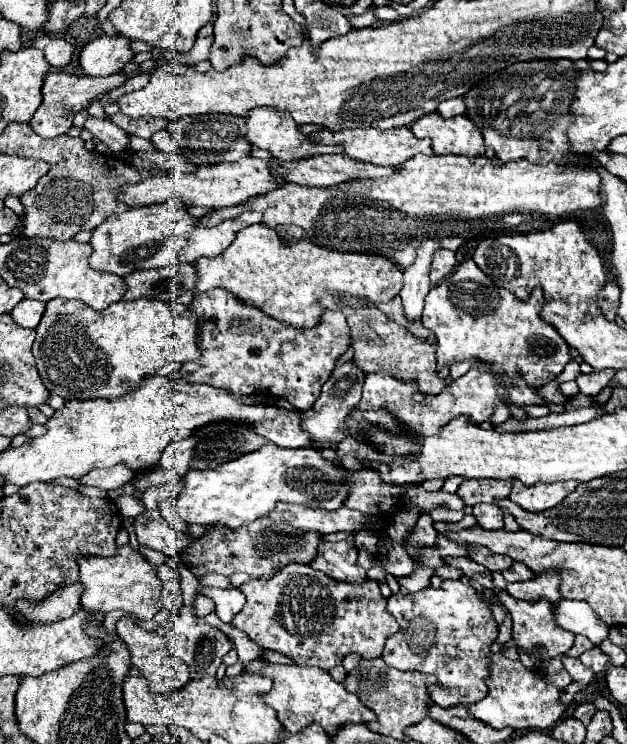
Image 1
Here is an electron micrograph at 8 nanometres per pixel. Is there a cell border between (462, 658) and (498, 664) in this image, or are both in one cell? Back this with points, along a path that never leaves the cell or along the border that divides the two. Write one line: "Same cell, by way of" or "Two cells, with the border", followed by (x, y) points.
Two cells, with the border (466, 705), (477, 703), (479, 700), (482, 700), (487, 695), (488, 688), (486, 685), (486, 679), (489, 675), (488, 657), (491, 653)

